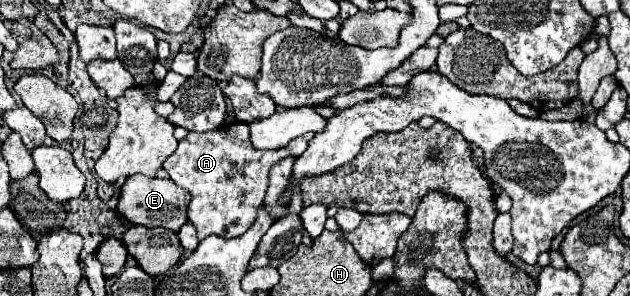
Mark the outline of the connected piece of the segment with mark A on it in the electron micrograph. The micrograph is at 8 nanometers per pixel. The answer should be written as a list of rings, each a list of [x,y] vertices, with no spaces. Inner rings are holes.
[[[232,122],[206,134],[190,132],[178,142],[176,152],[164,160],[162,168],[168,172],[170,180],[190,192],[192,200],[188,204],[188,220],[198,228],[200,240],[210,234],[238,238],[254,224],[256,210],[264,204],[270,168],[286,156],[298,158],[312,136],[314,134],[298,136],[278,150],[258,150],[250,144],[248,124]]]

